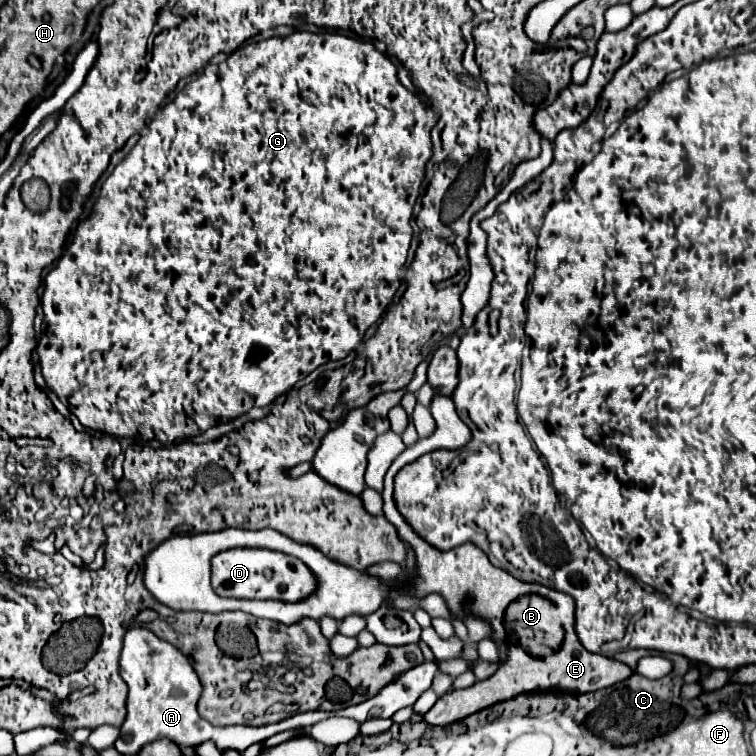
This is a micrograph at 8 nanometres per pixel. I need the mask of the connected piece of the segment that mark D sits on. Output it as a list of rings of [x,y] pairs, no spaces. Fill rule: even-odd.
[[[232,548],[216,554],[212,558],[212,588],[218,596],[248,598],[248,600],[284,600],[300,602],[312,596],[318,580],[314,572],[298,558],[284,552],[264,550],[264,548]],[[264,570],[274,570],[272,578],[266,578]]]

